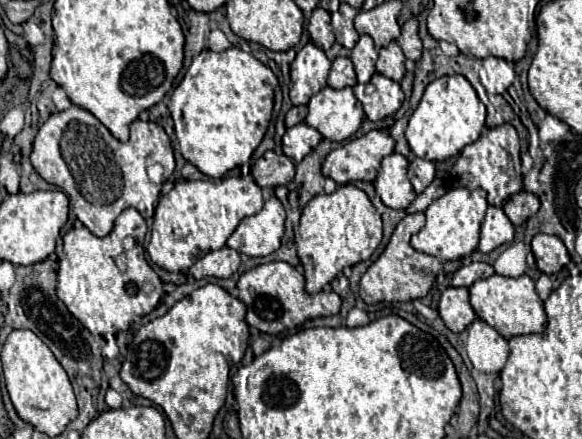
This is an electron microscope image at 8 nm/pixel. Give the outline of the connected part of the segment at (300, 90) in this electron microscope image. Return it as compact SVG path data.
M308 42L290 64L290 100L294 106L308 104L318 90L326 88L330 60L326 54Z

